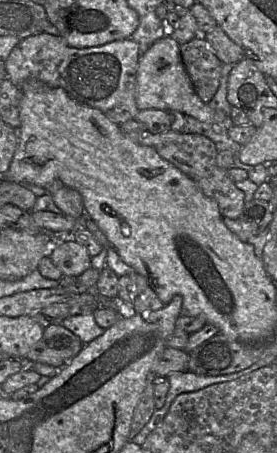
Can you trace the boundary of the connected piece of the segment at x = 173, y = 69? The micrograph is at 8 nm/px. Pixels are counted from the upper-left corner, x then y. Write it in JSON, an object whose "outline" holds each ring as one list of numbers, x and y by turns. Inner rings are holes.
{"outline":[[164,36,155,41,140,57,136,73,135,99,139,110,178,111,192,116,200,122,213,124,212,127,217,133,222,133,222,127,226,128,227,133,229,127,233,126,230,116,226,116,224,112,213,110,196,94,181,59,180,44,170,36]]}

